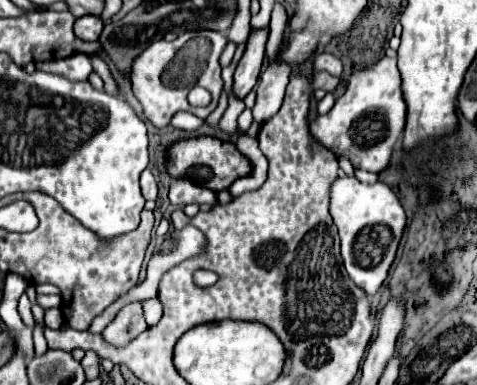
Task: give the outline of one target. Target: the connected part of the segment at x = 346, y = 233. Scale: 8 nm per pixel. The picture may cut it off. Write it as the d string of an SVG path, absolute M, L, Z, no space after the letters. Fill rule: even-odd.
M340 177L332 185L330 215L338 227L342 243L342 261L350 279L368 295L380 291L396 257L398 243L406 229L406 213L398 197L384 183L366 185L356 177Z

